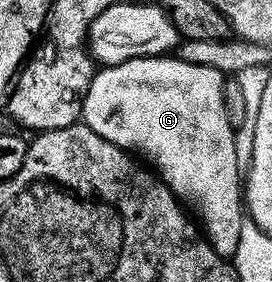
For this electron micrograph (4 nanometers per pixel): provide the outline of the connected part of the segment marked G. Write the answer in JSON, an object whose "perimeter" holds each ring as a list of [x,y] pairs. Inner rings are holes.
{"perimeter":[[[178,56],[134,58],[116,66],[104,66],[96,73],[83,101],[81,118],[85,125],[97,132],[97,136],[128,152],[144,154],[154,173],[163,179],[180,203],[197,219],[211,247],[223,258],[231,260],[237,252],[237,240],[241,240],[245,198],[241,193],[235,131],[231,130],[229,116],[225,112],[224,81],[225,76],[220,70],[189,64]]]}

